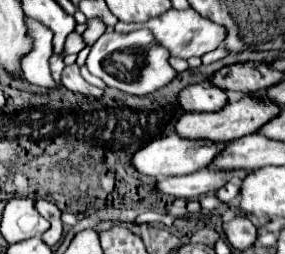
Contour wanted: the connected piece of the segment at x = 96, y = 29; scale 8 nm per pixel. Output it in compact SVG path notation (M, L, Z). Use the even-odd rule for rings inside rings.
M88 20L88 30L82 34L84 36L84 40L86 40L86 44L88 46L92 46L102 34L106 32L106 26L104 26L104 22L100 22L100 20Z

